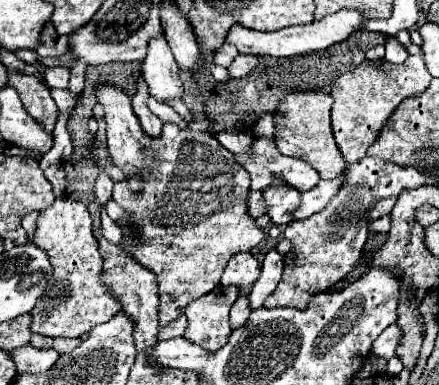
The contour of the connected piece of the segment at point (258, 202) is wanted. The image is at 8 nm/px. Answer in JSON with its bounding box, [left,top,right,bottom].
[249,191,265,217]

